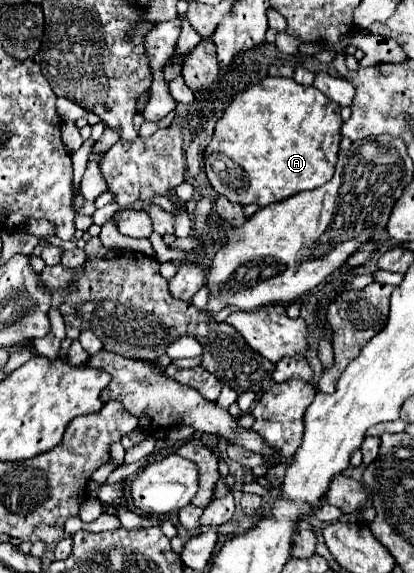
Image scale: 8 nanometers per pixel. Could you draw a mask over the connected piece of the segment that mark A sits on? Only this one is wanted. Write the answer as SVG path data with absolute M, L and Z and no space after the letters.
M266 77L238 93L216 123L212 141L204 151L206 177L218 195L226 195L234 203L258 203L260 207L282 201L298 191L316 189L334 175L338 145L342 139L340 125L340 105L326 99L316 87L306 87L286 77Z

